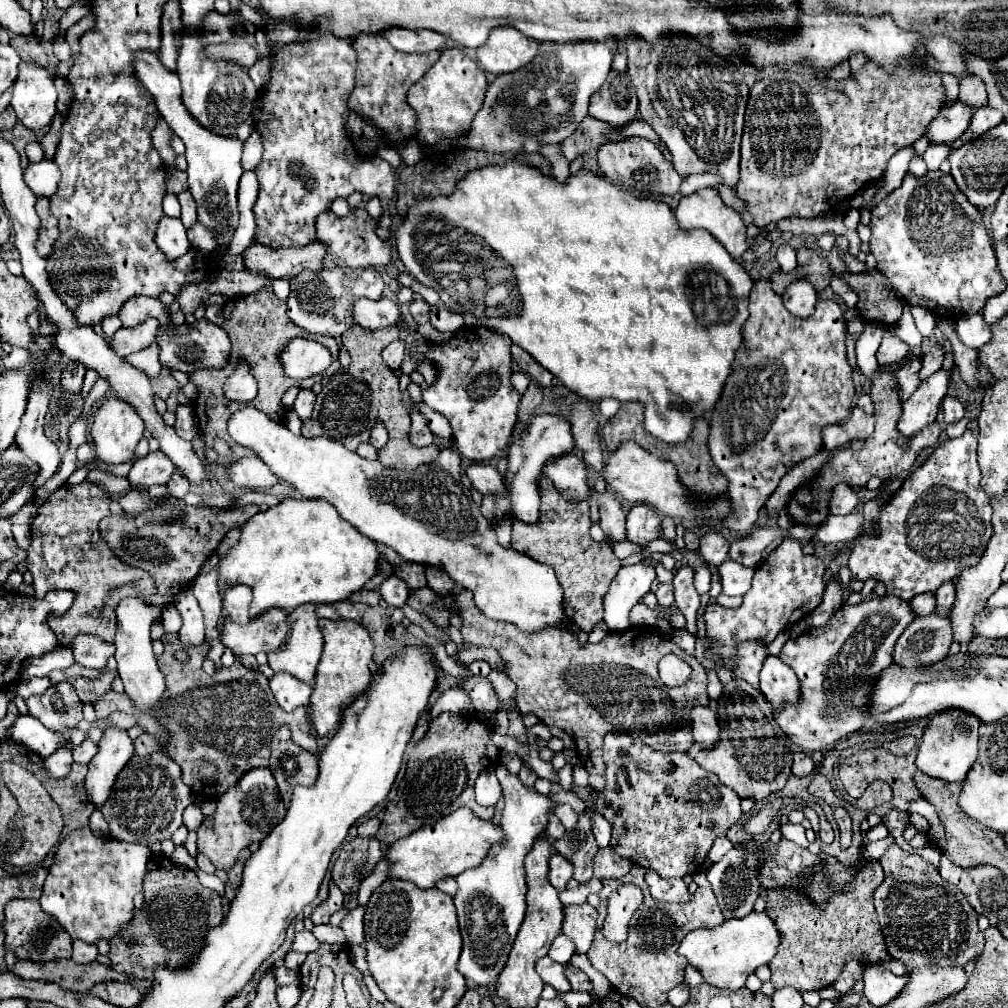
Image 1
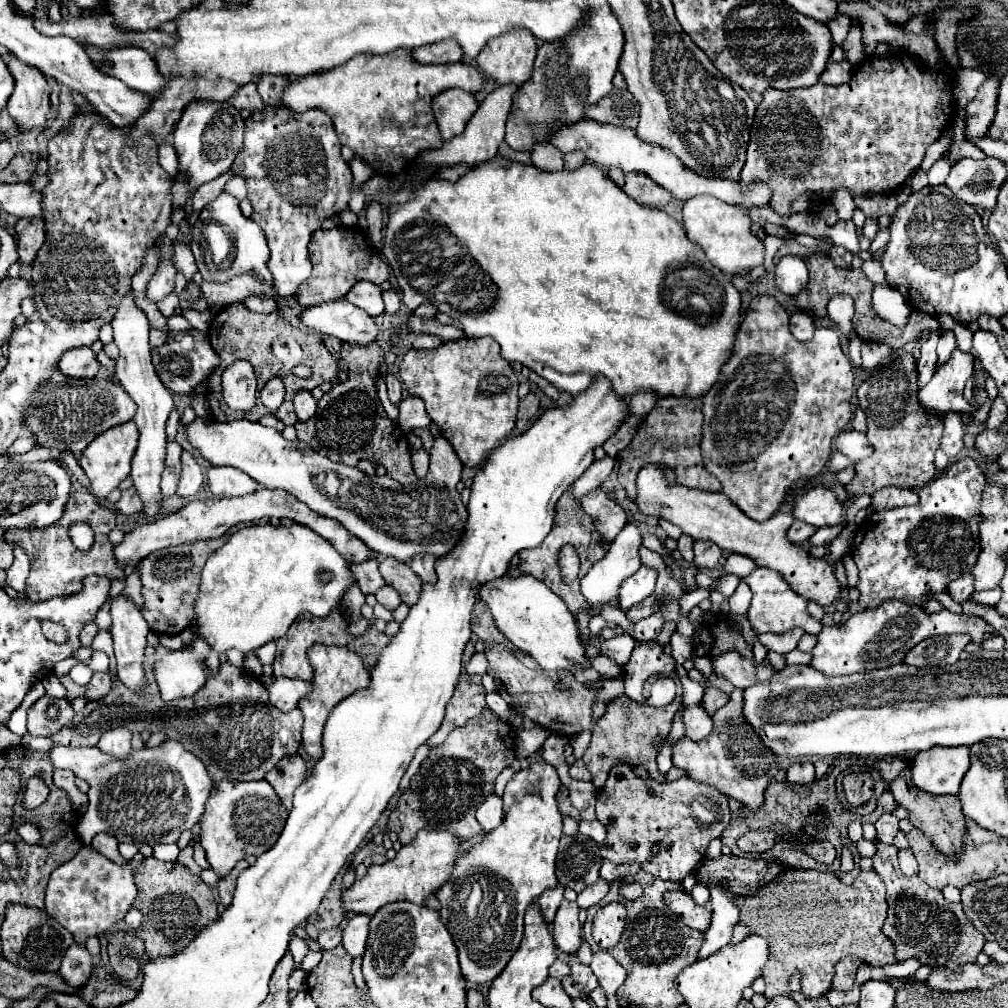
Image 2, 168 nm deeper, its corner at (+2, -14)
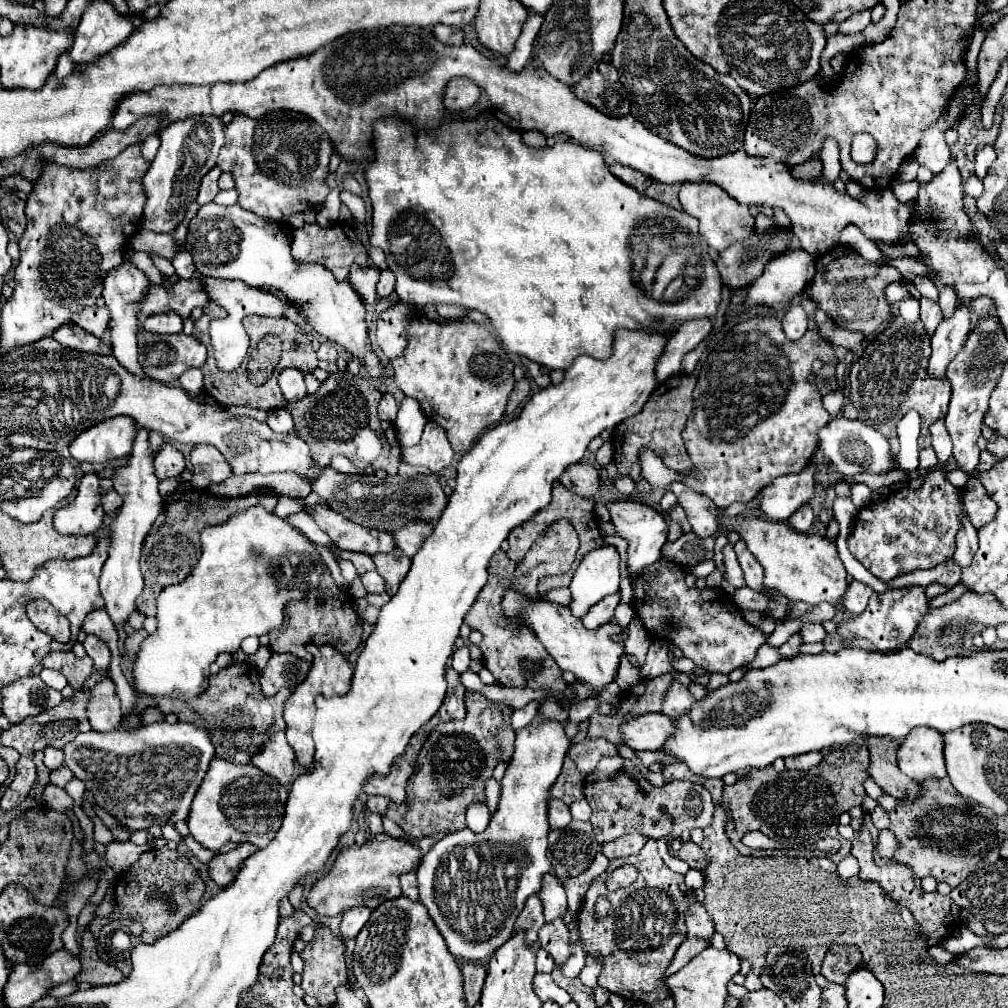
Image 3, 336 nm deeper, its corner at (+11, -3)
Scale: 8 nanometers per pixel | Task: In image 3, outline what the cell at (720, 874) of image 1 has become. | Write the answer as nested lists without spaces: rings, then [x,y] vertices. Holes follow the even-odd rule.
[[[684,940],[682,946],[678,948],[678,952],[674,954],[674,960],[672,960],[670,968],[666,968],[666,976],[662,976],[662,982],[664,982],[670,974],[678,972],[684,964],[688,964],[688,962],[690,962],[696,954],[700,954],[706,946],[708,946],[706,940]]]

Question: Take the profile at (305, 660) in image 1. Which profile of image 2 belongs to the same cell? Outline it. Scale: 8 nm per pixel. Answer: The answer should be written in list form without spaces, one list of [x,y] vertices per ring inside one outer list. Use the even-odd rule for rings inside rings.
[[[331,611],[326,617],[313,617],[313,615],[303,615],[299,617],[291,629],[287,631],[287,635],[283,639],[277,641],[277,657],[275,657],[275,665],[273,665],[273,673],[275,677],[291,677],[291,679],[303,679],[303,681],[311,681],[313,677],[313,669],[309,665],[309,657],[307,657],[307,649],[317,643],[317,641],[329,641],[332,637],[332,645],[345,647],[348,639],[353,639],[347,631],[349,623],[343,623],[340,611]],[[321,637],[321,639],[319,639]],[[329,637],[329,639],[325,639]],[[340,637],[340,638],[339,638]],[[285,641],[285,643],[283,643]]]

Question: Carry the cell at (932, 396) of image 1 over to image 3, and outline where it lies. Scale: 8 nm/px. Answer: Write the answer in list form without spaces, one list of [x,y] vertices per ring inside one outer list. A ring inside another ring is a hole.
[[[960,302],[956,312],[950,318],[944,318],[932,336],[932,356],[928,364],[930,376],[934,378],[946,376],[950,360],[954,360],[954,356],[962,348],[970,328],[972,328],[970,308],[964,302]]]

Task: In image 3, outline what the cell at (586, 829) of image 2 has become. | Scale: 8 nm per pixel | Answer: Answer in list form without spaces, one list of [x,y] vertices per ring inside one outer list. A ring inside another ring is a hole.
[[[580,798],[580,800],[572,802],[570,812],[572,812],[574,820],[590,820],[590,806],[588,806],[586,798]]]

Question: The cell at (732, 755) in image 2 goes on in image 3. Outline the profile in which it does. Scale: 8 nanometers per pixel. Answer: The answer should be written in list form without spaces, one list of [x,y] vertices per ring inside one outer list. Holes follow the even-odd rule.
[[[642,714],[620,726],[622,740],[632,750],[656,750],[676,730],[666,714]]]

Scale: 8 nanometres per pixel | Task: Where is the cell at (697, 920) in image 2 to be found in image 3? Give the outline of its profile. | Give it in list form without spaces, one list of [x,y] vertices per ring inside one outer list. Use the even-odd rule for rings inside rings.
[[[692,904],[686,910],[686,928],[688,928],[688,938],[711,940],[714,934],[714,924],[702,904]]]

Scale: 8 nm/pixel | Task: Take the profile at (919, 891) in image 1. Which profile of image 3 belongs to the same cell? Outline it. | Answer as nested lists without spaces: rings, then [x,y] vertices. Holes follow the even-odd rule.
[[[864,814],[860,820],[852,820],[850,826],[854,828],[854,838],[852,838],[852,856],[858,858],[860,862],[860,872],[858,872],[858,878],[866,878],[866,880],[874,880],[878,882],[892,900],[898,900],[902,906],[906,906],[914,918],[922,924],[922,932],[928,934],[928,940],[932,940],[932,946],[942,942],[944,936],[956,926],[962,924],[960,920],[960,908],[950,900],[950,896],[942,896],[940,892],[924,892],[922,888],[918,888],[914,884],[914,878],[910,876],[910,868],[906,866],[900,866],[892,860],[882,860],[874,848],[874,836],[878,834],[878,830],[874,828],[872,820],[870,820],[870,814]]]

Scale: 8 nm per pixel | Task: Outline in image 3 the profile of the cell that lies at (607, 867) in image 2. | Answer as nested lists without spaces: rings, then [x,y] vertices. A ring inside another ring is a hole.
[[[632,832],[632,834],[626,834],[626,836],[614,840],[614,842],[604,844],[604,846],[602,846],[602,852],[604,852],[610,860],[614,860],[614,858],[628,858],[628,856],[632,856],[632,854],[638,854],[638,852],[644,848],[646,840],[648,840],[648,838],[642,836],[640,832]]]

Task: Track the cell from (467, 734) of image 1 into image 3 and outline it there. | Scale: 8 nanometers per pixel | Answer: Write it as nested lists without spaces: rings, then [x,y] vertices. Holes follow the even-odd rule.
[[[466,692],[466,718],[464,720],[458,720],[458,722],[446,722],[446,724],[438,724],[438,726],[434,726],[432,728],[432,732],[430,732],[430,736],[428,736],[428,740],[426,742],[430,742],[428,746],[424,746],[422,750],[420,750],[420,754],[418,754],[418,772],[410,778],[410,798],[408,798],[408,802],[404,802],[404,804],[388,804],[388,808],[386,808],[386,818],[390,818],[392,822],[396,822],[410,838],[422,838],[422,836],[434,836],[434,834],[438,834],[438,832],[454,832],[454,830],[462,830],[462,828],[466,828],[466,818],[464,818],[464,814],[466,814],[466,810],[468,810],[468,806],[470,804],[474,804],[474,802],[486,802],[486,780],[490,780],[490,776],[492,776],[492,772],[494,772],[494,766],[506,756],[512,756],[512,748],[514,748],[514,730],[510,728],[510,716],[512,716],[512,708],[510,706],[506,706],[506,704],[500,704],[500,702],[492,702],[492,700],[488,700],[484,694],[480,694],[480,692]]]

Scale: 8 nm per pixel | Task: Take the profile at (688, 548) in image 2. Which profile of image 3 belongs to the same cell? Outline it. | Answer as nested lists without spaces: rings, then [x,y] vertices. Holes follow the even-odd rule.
[[[676,504],[676,506],[674,506],[674,508],[672,508],[668,514],[670,514],[672,522],[678,522],[678,524],[682,526],[682,530],[684,530],[684,532],[690,532],[690,530],[692,530],[692,528],[690,528],[690,524],[688,524],[688,520],[686,520],[684,510],[682,510],[678,504]]]

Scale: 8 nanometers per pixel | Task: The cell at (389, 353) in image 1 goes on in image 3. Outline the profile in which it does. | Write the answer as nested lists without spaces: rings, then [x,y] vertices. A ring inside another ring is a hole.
[[[386,392],[378,404],[378,416],[386,422],[394,422],[396,412],[398,412],[398,402],[394,400],[394,396],[390,392]]]

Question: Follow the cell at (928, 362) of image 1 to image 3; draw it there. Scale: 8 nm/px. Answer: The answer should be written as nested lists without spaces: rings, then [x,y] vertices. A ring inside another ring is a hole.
[[[940,288],[940,308],[942,308],[942,314],[944,316],[950,316],[950,312],[956,310],[956,304],[958,304],[958,296],[954,292],[954,288]]]

